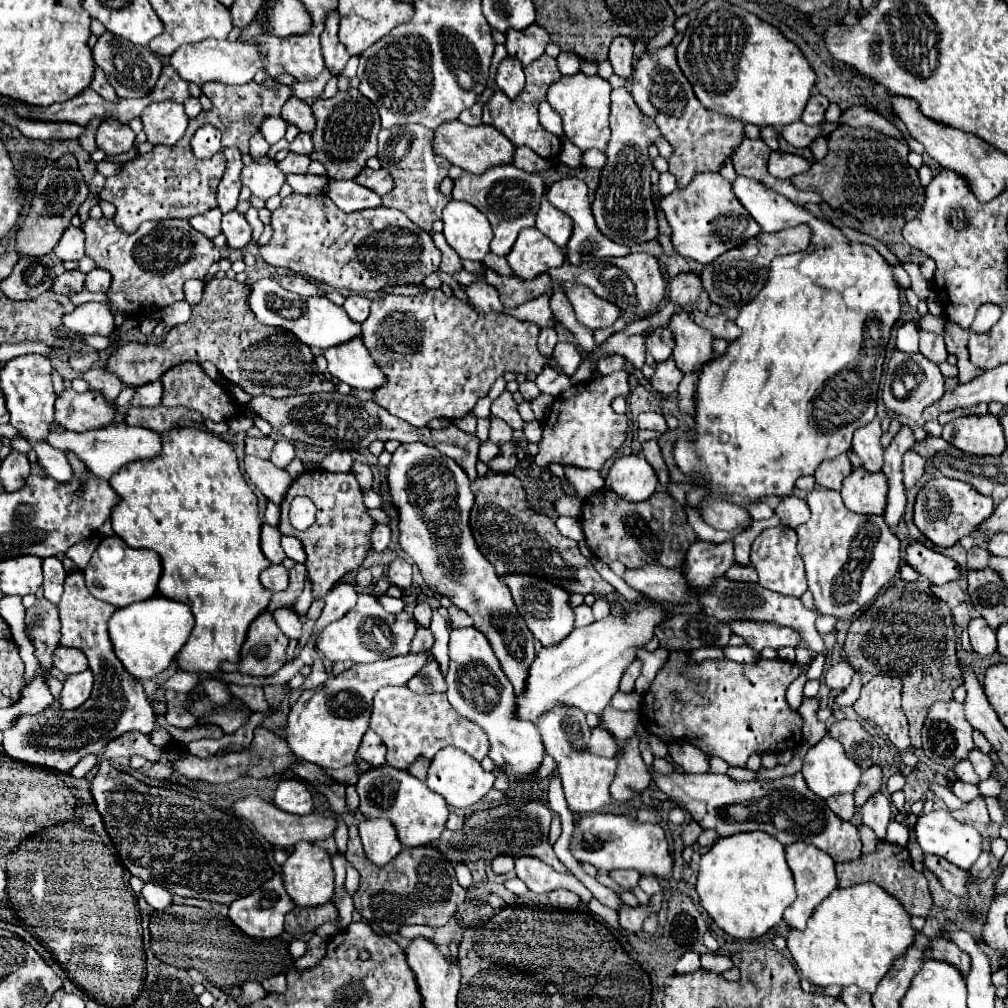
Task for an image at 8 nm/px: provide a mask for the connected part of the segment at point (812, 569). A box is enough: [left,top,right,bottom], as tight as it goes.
[799,489,901,619]

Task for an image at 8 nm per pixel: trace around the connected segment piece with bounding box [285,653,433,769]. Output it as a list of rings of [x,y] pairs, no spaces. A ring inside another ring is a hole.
[[[407,653],[377,663],[357,663],[337,677],[329,677],[323,685],[311,691],[303,691],[297,703],[287,713],[285,741],[289,749],[319,767],[341,769],[355,761],[357,747],[369,729],[373,695],[385,685],[405,685],[429,659],[431,653]]]

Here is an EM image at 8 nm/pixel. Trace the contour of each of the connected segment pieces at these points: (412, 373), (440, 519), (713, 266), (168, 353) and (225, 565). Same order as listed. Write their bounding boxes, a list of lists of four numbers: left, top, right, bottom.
[[361,289,551,427],[387,443,535,693],[699,225,811,309],[107,279,333,399],[109,427,273,673]]

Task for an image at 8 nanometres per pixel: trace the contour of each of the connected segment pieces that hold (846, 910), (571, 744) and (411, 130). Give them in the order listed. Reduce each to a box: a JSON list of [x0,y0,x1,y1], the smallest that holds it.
[[787,883,917,993],[537,707,617,813],[379,125,451,231]]

